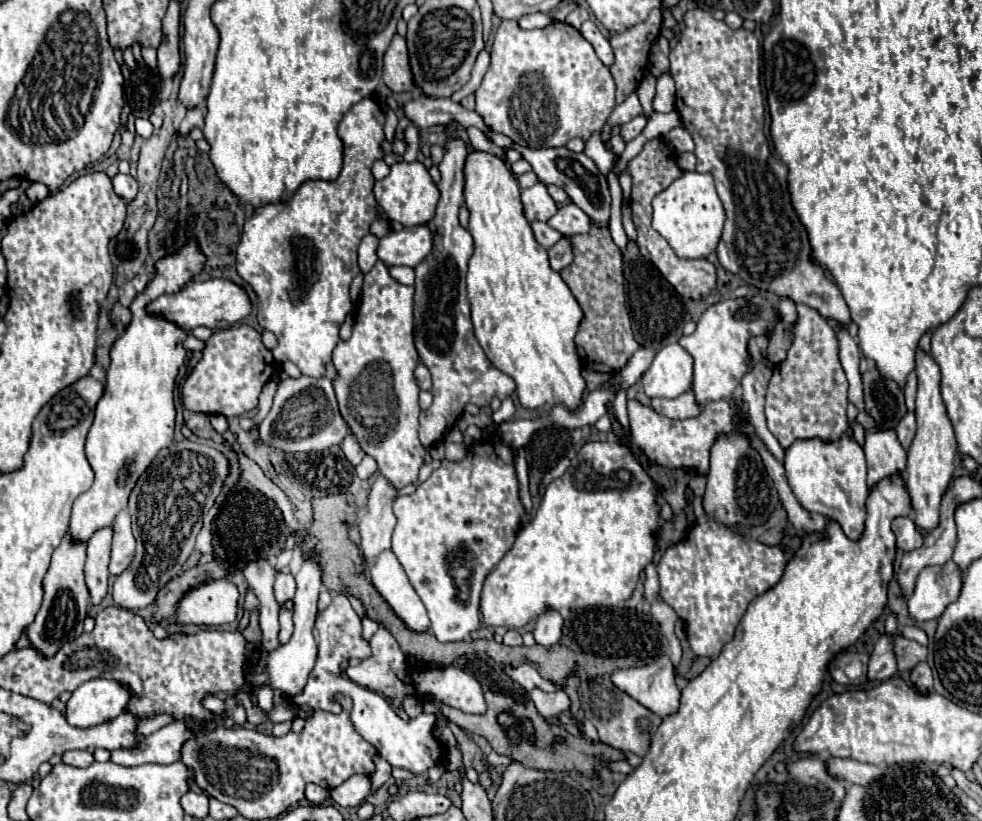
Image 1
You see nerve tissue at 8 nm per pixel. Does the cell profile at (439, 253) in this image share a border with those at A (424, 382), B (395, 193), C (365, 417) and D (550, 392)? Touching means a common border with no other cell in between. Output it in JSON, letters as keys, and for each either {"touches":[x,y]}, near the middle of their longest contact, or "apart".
{"A":{"touches":[429,373]},"B":{"touches":[437,203]},"C":{"touches":[413,324]},"D":{"touches":[472,321]}}

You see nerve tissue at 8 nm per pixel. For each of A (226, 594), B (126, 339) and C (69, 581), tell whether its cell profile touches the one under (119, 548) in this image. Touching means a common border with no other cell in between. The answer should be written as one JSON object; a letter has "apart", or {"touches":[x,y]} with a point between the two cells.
{"A":"apart","B":{"touches":[117,514]},"C":"apart"}

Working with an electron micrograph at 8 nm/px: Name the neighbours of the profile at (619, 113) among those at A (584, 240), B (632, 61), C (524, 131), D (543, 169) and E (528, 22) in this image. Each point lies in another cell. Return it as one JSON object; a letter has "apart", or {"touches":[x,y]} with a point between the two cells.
{"A":"apart","B":{"touches":[625,98]},"C":{"touches":[609,116]},"D":"apart","E":"apart"}

